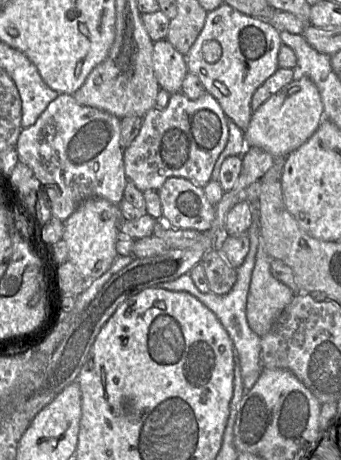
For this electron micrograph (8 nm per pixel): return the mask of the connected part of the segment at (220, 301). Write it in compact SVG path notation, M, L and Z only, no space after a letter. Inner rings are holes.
M252 222L247 233L250 239L250 248L244 262L240 267L236 269L237 281L229 293L225 295L217 295L212 292L203 293L199 291L199 289L195 286L189 273L185 273L181 275L179 278L173 281L160 283L155 286L169 291L188 292L189 294L196 297L200 302L202 302L207 308L209 308L216 315L220 323L228 332L234 344L235 351L240 361L242 379L247 377L249 374L253 374L256 371L261 372L263 369L261 362L261 342L260 342L261 337L259 337L250 328L246 317L247 297L249 293L251 276L255 266L256 254L259 244L260 233L259 233L258 224Z

